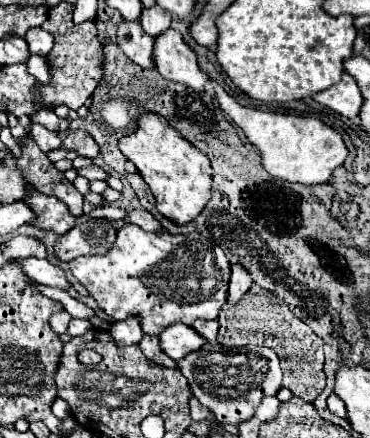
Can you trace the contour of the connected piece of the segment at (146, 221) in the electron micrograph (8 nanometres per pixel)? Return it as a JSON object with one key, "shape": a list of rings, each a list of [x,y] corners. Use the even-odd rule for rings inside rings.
{"shape":[[[130,210],[130,212],[128,212],[128,218],[114,222],[114,226],[120,228],[120,226],[124,226],[126,222],[132,222],[132,224],[140,226],[140,228],[146,230],[146,232],[162,232],[162,224],[160,224],[148,210]]]}

